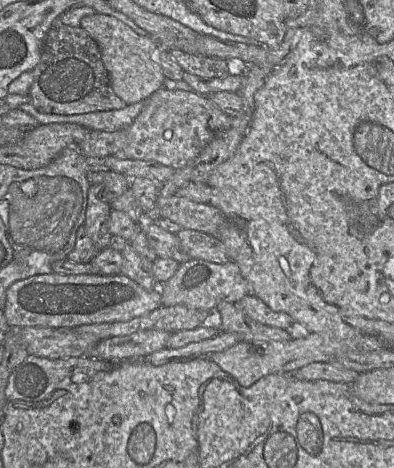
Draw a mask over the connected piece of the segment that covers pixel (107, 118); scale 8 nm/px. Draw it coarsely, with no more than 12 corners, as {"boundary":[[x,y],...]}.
{"boundary":[[146,100],[122,109],[76,115],[47,114],[29,104],[18,108],[40,125],[78,124],[91,131],[127,128]]}

